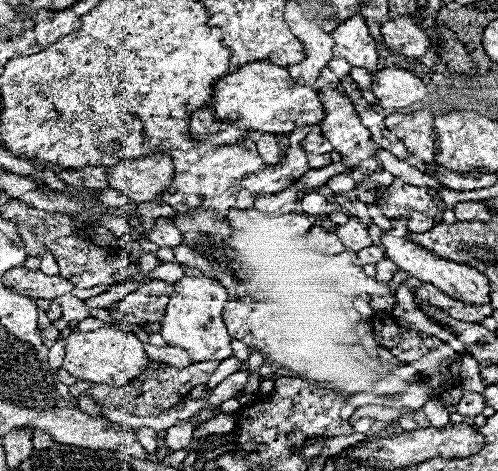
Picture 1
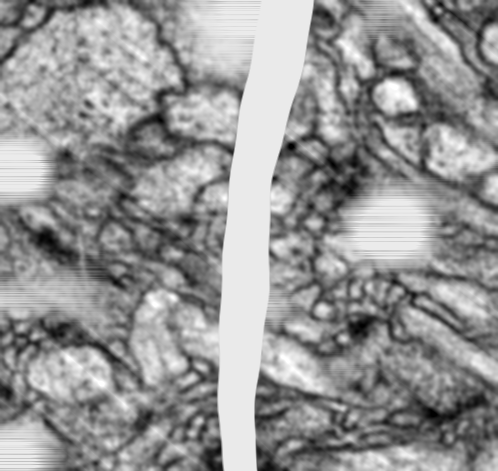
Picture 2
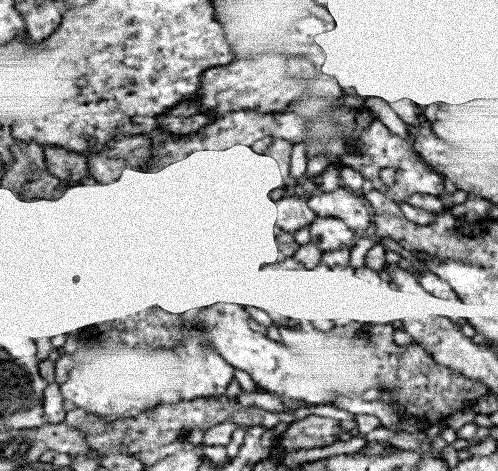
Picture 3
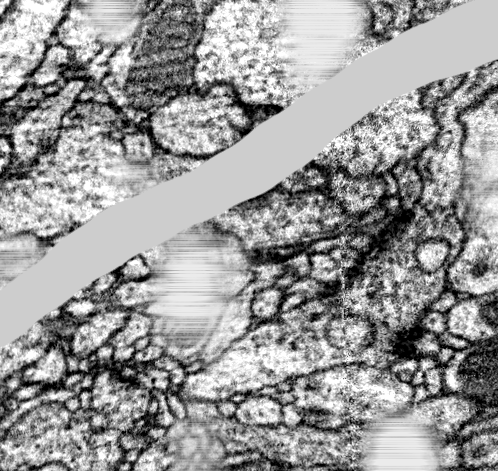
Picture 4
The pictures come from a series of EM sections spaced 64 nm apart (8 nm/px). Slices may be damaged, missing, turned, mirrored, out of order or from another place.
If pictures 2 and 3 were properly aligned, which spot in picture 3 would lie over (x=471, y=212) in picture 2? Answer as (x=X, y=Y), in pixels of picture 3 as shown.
(x=484, y=176)

